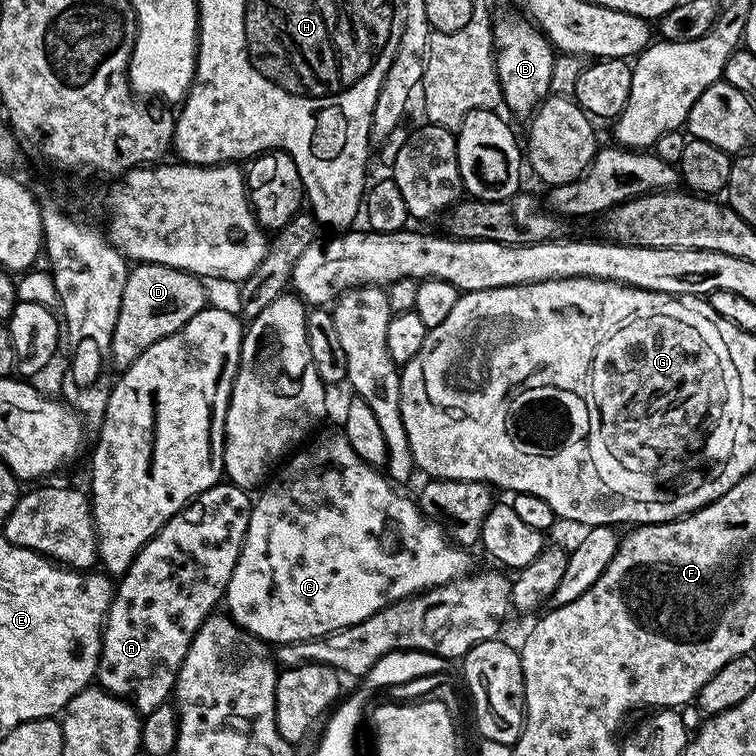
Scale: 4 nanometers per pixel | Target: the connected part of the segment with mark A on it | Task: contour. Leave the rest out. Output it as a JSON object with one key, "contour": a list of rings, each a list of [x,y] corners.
{"contour":[[[215,484],[191,500],[181,512],[174,514],[174,518],[170,518],[170,522],[166,522],[166,526],[162,526],[162,530],[158,530],[146,546],[142,546],[134,562],[130,562],[115,585],[108,617],[104,619],[104,631],[100,633],[96,680],[105,692],[129,701],[141,714],[162,706],[173,695],[176,675],[186,658],[186,650],[190,650],[194,634],[204,619],[213,615],[216,603],[225,599],[234,566],[244,548],[244,535],[253,503],[253,497],[236,484]]]}

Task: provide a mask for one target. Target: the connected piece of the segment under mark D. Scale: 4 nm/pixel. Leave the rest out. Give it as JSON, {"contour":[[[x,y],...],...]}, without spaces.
{"contour":[[[143,262],[129,269],[122,292],[122,305],[111,339],[112,368],[125,372],[154,342],[176,333],[194,316],[207,307],[205,284],[191,272],[174,267]]]}

